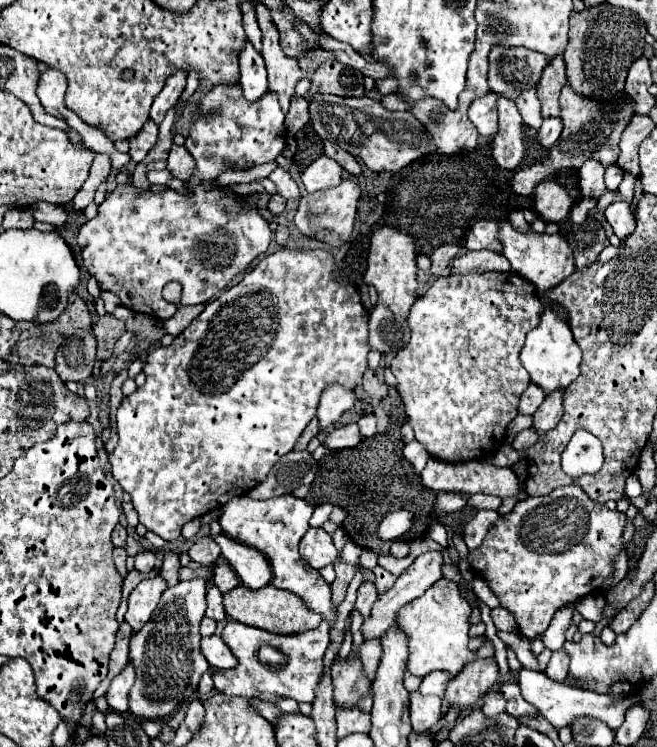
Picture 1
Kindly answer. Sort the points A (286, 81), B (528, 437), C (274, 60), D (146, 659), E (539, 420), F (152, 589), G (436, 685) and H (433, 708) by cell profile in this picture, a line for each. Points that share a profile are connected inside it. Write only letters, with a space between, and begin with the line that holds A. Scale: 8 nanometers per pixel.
A C
B
D
E
F
G
H

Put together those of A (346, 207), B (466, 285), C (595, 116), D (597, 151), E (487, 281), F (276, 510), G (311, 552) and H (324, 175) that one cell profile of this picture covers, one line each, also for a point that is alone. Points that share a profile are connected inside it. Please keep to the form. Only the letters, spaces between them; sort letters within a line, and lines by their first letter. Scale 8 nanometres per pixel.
A
B E
C D
F
G
H

